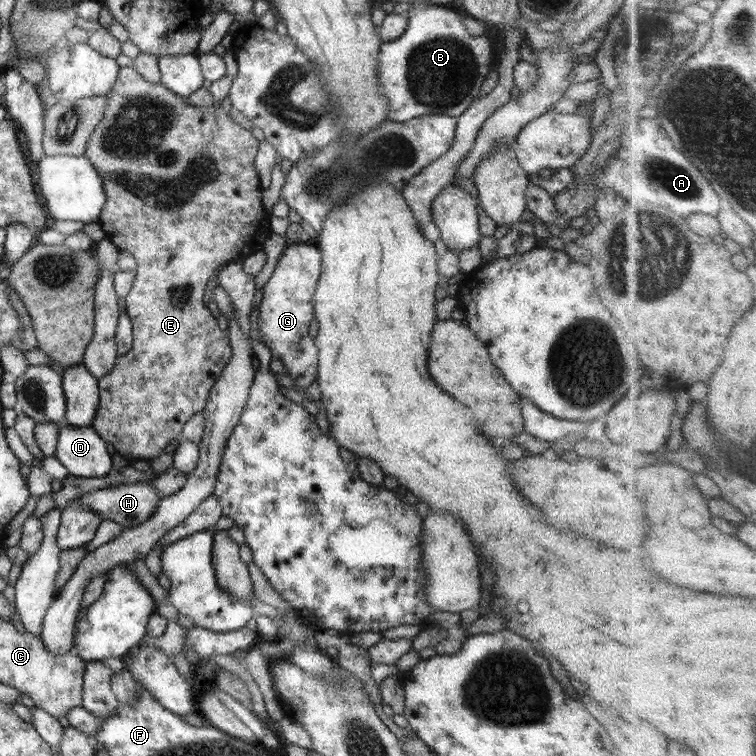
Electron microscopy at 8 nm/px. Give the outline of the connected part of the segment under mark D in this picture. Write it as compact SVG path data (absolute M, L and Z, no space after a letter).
M61 426L54 453L70 475L100 478L113 474L113 451L107 442L88 426Z

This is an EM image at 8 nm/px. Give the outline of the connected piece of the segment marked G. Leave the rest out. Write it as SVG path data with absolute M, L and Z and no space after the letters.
M311 242L287 245L274 273L262 289L263 297L258 309L262 343L270 349L272 358L282 361L287 370L284 380L296 388L306 388L317 380L318 347L308 335L308 327L315 317L313 294L322 274L321 256L320 249Z

